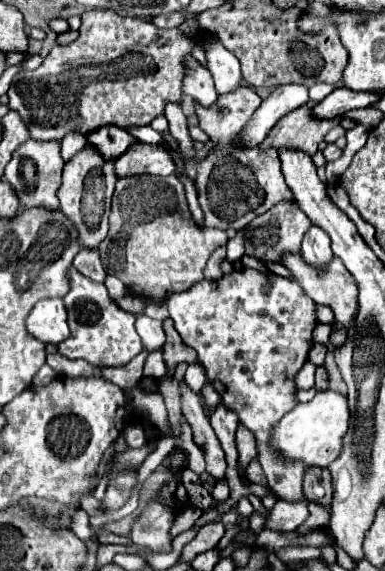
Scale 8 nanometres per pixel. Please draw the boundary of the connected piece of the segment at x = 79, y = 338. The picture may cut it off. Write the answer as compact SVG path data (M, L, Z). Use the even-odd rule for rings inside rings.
M68 267L68 283L70 283L70 291L62 299L64 299L66 313L68 313L70 337L64 339L62 343L58 343L58 353L68 357L68 359L84 359L96 367L122 367L122 365L130 363L142 351L142 343L140 343L140 337L138 337L136 327L134 327L134 317L130 313L122 311L108 297L108 291L102 283L96 283L96 281L84 277L82 273L76 271L76 267Z

